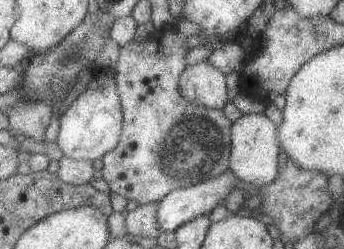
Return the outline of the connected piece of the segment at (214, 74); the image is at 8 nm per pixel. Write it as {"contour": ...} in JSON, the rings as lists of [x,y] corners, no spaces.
{"contour":[[[206,60],[188,67],[181,79],[181,90],[193,104],[223,110],[231,102],[229,88],[233,81]]]}

